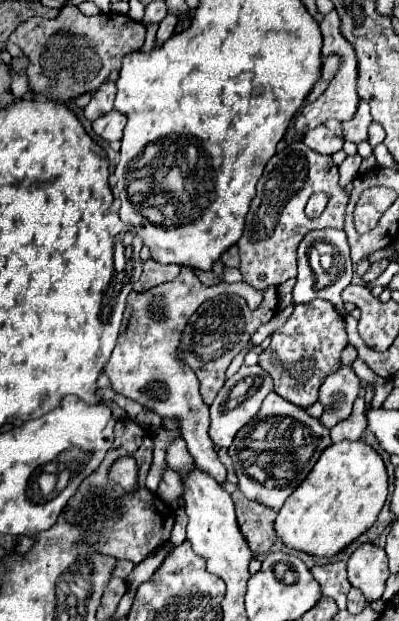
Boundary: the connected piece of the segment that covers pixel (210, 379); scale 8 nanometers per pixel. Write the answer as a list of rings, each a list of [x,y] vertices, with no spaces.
[[[270,285],[264,289],[264,299],[258,305],[258,309],[250,309],[240,295],[218,295],[214,299],[204,301],[200,309],[190,317],[182,341],[180,341],[180,359],[192,367],[200,381],[200,393],[206,405],[210,405],[218,393],[218,389],[224,385],[224,373],[230,361],[242,351],[242,347],[250,341],[252,333],[264,323],[268,323],[278,309],[277,287]]]

